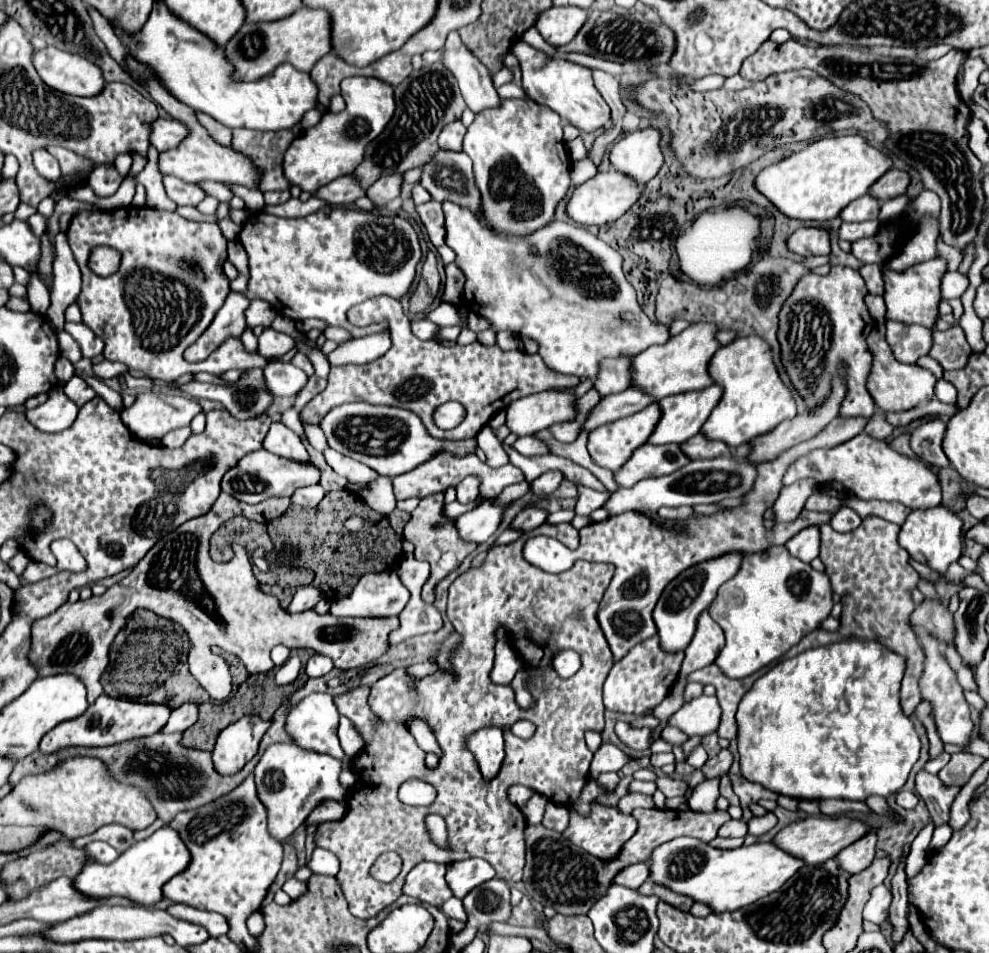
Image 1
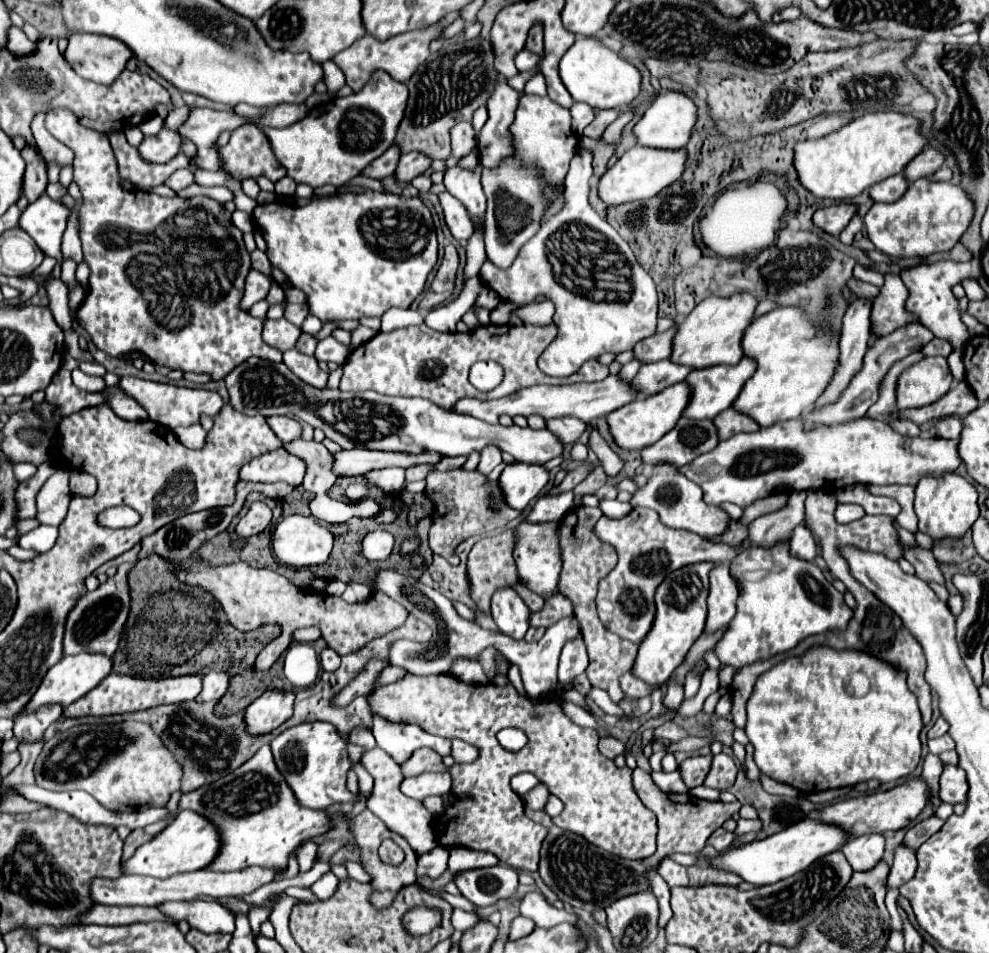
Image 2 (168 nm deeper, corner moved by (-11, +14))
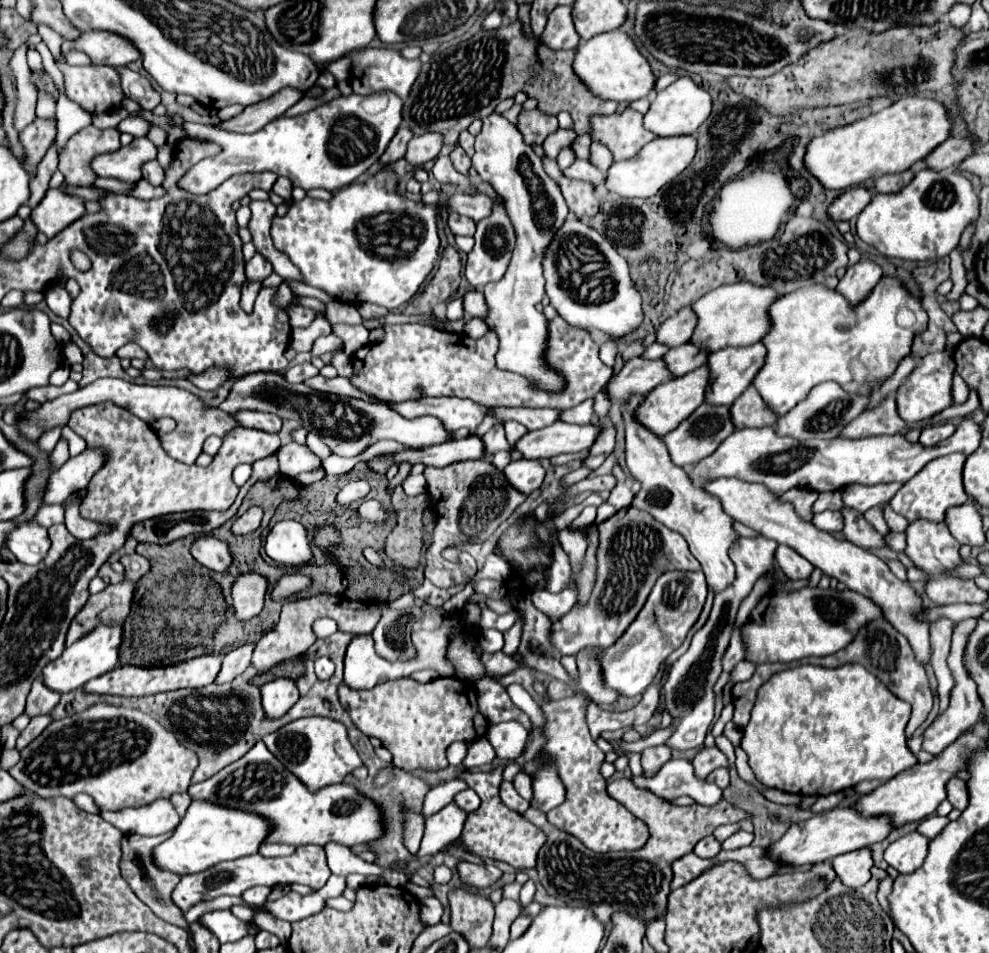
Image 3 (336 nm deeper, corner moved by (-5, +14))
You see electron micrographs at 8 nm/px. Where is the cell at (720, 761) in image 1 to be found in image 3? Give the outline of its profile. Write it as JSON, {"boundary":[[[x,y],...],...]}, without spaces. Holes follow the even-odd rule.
{"boundary":[[[719,768],[719,770],[711,772],[711,774],[707,776],[707,782],[717,784],[719,788],[727,788],[727,786],[729,786],[729,770],[727,770],[727,768]]]}

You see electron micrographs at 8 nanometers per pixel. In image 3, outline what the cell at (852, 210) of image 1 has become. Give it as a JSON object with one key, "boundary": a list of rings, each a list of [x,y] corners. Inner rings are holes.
{"boundary":[[[899,172],[899,174],[887,174],[887,176],[879,176],[875,180],[875,190],[879,194],[891,194],[891,192],[899,192],[903,190],[913,178],[913,172]]]}

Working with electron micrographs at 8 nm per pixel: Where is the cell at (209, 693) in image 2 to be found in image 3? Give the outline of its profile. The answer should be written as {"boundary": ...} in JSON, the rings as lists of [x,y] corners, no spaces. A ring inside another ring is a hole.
{"boundary":[[[245,644],[241,648],[235,648],[233,652],[229,652],[223,658],[223,666],[221,666],[215,682],[225,684],[225,682],[231,682],[235,676],[243,674],[247,670],[247,666],[251,664],[251,652],[253,652],[253,644]]]}

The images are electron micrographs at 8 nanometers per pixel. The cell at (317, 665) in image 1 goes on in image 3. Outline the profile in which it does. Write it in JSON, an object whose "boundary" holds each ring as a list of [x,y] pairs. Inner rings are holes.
{"boundary":[[[327,656],[315,658],[315,674],[319,680],[327,680],[329,676],[333,676],[333,670],[335,670],[335,664],[331,658],[327,658]]]}

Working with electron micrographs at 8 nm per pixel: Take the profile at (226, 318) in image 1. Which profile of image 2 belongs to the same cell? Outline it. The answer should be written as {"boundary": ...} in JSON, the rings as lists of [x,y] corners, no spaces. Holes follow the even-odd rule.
{"boundary":[[[251,270],[249,276],[247,276],[247,282],[245,282],[245,296],[241,300],[241,308],[249,310],[255,302],[263,300],[269,292],[269,282],[271,278],[259,270]]]}

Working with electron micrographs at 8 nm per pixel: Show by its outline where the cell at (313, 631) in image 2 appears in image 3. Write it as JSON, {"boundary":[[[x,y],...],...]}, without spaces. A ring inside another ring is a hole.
{"boundary":[[[321,618],[321,620],[315,620],[315,626],[313,626],[313,632],[317,638],[327,638],[331,636],[333,632],[337,630],[337,624],[329,618]]]}

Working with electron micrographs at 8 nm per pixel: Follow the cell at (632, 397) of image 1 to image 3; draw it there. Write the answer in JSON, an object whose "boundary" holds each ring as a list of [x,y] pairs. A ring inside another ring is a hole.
{"boundary":[[[683,344],[683,346],[677,346],[677,348],[671,348],[665,356],[663,356],[663,362],[667,366],[667,370],[671,372],[673,378],[679,378],[699,366],[703,366],[707,362],[707,352],[699,350],[697,346],[693,344]]]}

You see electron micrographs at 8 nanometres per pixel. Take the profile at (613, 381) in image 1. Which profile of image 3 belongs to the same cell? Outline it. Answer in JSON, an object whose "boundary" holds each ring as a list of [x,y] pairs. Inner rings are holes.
{"boundary":[[[687,306],[687,308],[681,308],[679,312],[675,312],[673,316],[669,316],[661,328],[657,330],[657,344],[663,344],[667,348],[675,348],[679,344],[685,344],[689,342],[691,334],[693,334],[693,328],[695,328],[695,314],[693,310]]]}

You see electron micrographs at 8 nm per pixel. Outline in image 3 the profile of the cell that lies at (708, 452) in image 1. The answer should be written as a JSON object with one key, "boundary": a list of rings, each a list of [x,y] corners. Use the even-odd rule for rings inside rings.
{"boundary":[[[749,386],[731,406],[731,422],[735,424],[735,430],[741,430],[747,426],[773,426],[777,418],[773,418],[773,412],[763,404],[757,390]]]}

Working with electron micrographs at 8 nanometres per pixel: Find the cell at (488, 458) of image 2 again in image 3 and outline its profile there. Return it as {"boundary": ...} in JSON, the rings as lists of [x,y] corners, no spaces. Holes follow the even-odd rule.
{"boundary":[[[495,426],[491,428],[485,436],[481,436],[483,444],[485,444],[485,458],[501,452],[501,450],[509,450],[511,446],[507,444],[507,438],[505,438],[505,430],[503,426]]]}

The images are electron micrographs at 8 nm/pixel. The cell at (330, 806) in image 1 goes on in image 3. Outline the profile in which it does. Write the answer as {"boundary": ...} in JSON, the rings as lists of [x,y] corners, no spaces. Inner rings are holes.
{"boundary":[[[257,886],[257,888],[250,888],[243,894],[243,900],[253,904],[253,906],[261,906],[267,900],[267,894],[271,892],[271,888],[267,886]]]}

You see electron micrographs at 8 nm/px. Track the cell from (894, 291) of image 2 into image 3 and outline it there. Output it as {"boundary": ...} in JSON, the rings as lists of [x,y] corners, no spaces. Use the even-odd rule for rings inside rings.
{"boundary":[[[881,278],[881,282],[873,288],[873,292],[871,292],[871,296],[865,300],[865,302],[861,302],[859,306],[849,306],[847,304],[847,300],[843,300],[843,296],[839,294],[839,292],[835,292],[835,290],[829,290],[829,288],[823,288],[823,286],[819,286],[819,284],[813,284],[813,286],[805,286],[805,288],[799,288],[799,290],[795,290],[795,292],[791,292],[791,294],[787,294],[787,296],[783,296],[781,300],[777,300],[777,302],[773,302],[771,304],[771,308],[769,308],[769,320],[771,320],[771,328],[769,328],[769,332],[767,332],[767,336],[763,336],[763,340],[761,340],[761,344],[767,348],[767,356],[765,356],[765,364],[763,364],[763,368],[757,372],[757,376],[755,376],[755,382],[753,382],[753,386],[757,388],[757,392],[763,396],[763,402],[777,414],[777,416],[785,416],[799,400],[803,400],[807,394],[809,394],[809,390],[813,388],[813,386],[817,386],[817,384],[821,384],[821,382],[825,382],[825,380],[835,380],[835,382],[839,382],[845,390],[849,390],[849,392],[857,392],[859,390],[859,386],[855,384],[855,374],[853,374],[853,362],[863,362],[863,366],[867,368],[867,376],[863,376],[865,378],[865,384],[867,384],[867,380],[871,378],[871,384],[873,384],[873,380],[887,380],[891,374],[893,374],[893,370],[897,368],[897,364],[899,364],[899,360],[901,358],[905,358],[909,352],[911,352],[911,344],[913,344],[913,338],[915,338],[915,334],[917,332],[921,332],[921,330],[925,330],[927,328],[927,314],[925,314],[925,310],[921,308],[921,304],[919,304],[919,300],[915,300],[913,296],[909,296],[907,294],[907,290],[899,284],[899,280],[895,280],[895,278]],[[901,308],[909,308],[913,314],[915,314],[915,322],[911,324],[911,326],[901,326],[899,324],[899,320],[897,320],[897,314],[899,314],[899,310]]]}

